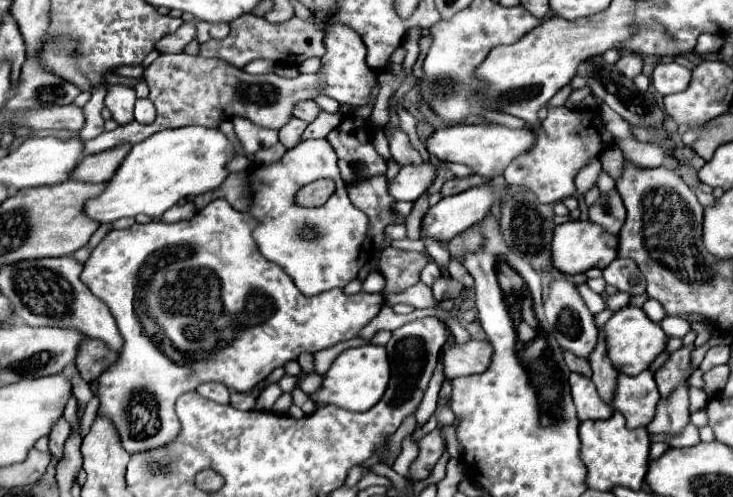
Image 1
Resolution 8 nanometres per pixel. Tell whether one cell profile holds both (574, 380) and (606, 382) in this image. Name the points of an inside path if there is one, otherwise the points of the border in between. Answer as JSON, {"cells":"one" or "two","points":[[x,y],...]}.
{"cells":"two","points":[[591,378],[591,381],[593,381],[593,383],[596,385],[599,397],[607,405],[612,406]]}

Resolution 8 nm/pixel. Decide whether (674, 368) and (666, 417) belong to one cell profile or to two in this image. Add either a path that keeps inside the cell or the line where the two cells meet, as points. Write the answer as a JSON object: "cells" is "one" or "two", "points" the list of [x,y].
{"cells":"two","points":[[660,397],[668,397],[679,385],[685,384],[686,386],[688,386]]}

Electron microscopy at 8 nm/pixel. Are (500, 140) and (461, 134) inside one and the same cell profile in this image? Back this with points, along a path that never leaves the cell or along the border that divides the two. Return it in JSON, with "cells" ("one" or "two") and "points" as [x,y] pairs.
{"cells":"one","points":[[480,133]]}

